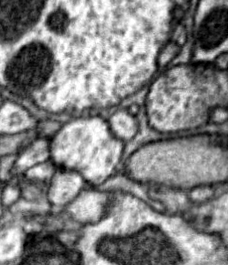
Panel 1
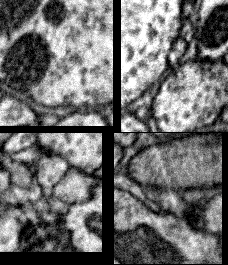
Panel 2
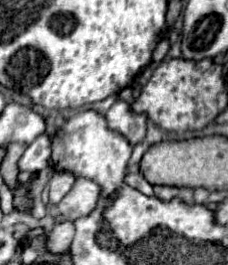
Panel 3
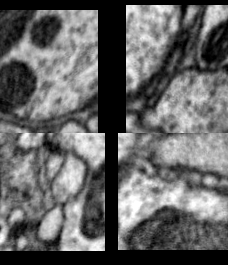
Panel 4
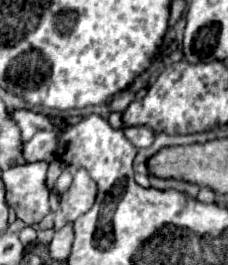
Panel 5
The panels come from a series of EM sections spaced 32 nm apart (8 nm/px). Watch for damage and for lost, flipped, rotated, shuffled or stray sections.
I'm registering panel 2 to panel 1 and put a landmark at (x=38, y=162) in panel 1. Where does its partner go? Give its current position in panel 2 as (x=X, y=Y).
(x=25, y=147)

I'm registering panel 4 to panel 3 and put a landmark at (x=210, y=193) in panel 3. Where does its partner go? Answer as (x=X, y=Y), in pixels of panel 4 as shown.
(x=218, y=179)

